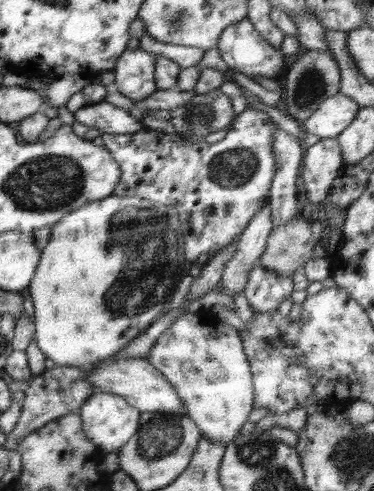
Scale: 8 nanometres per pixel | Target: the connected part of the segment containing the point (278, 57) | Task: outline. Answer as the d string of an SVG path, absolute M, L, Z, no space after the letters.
M239 20L235 24L229 24L221 34L219 43L217 44L221 58L230 66L245 74L245 76L261 76L267 80L276 79L286 67L289 66L291 60L277 48L274 48L265 38L255 30L251 20Z

